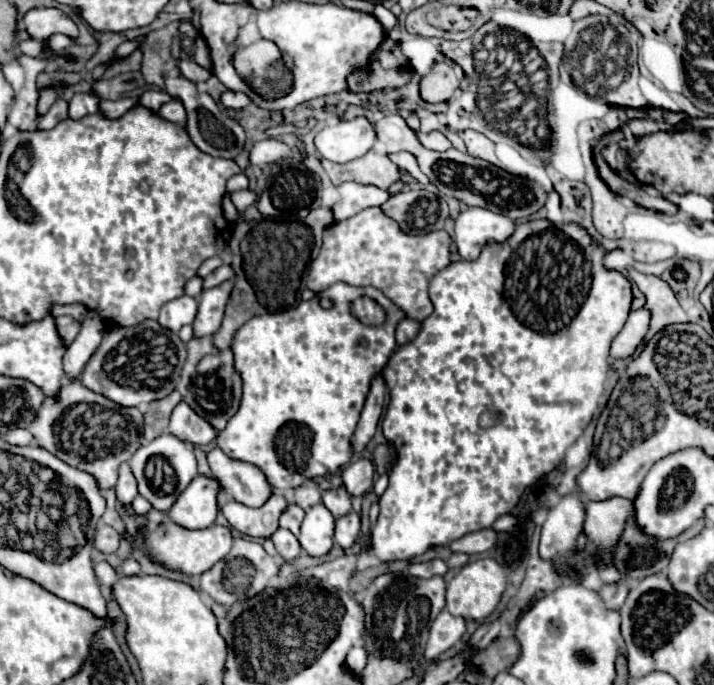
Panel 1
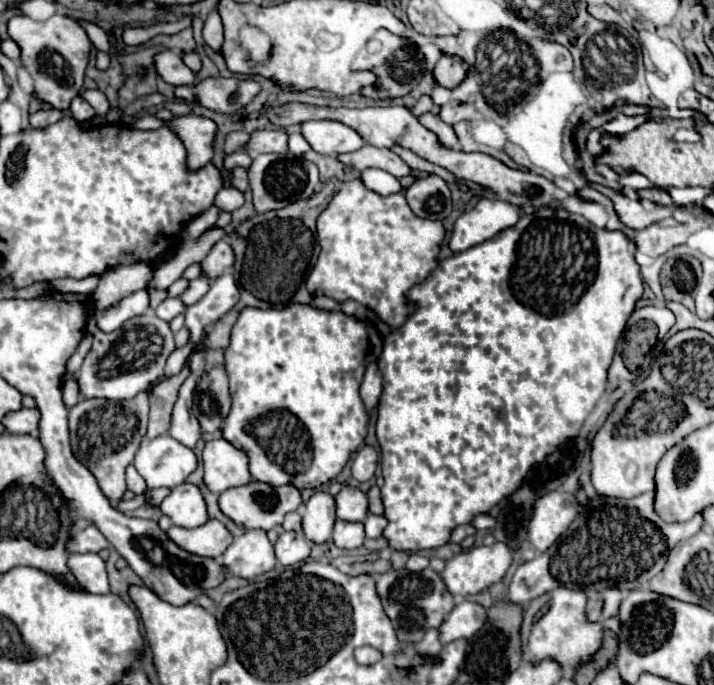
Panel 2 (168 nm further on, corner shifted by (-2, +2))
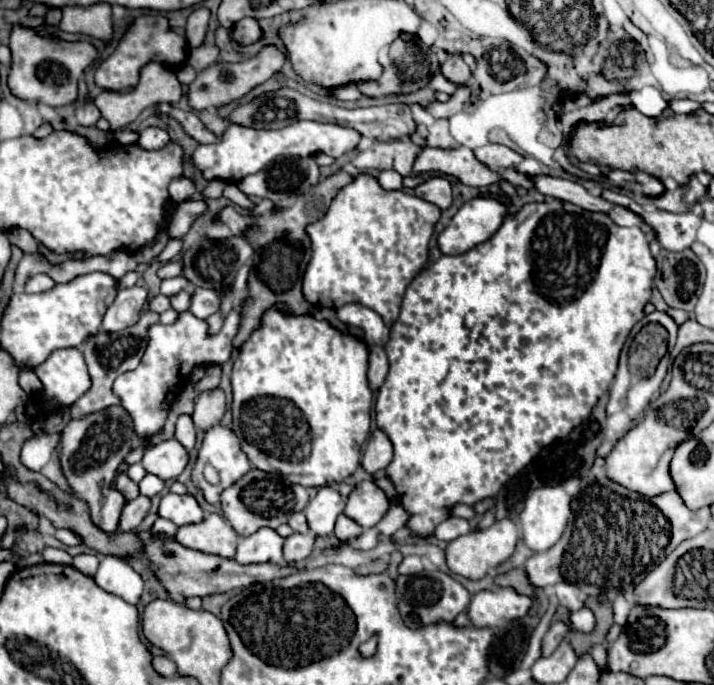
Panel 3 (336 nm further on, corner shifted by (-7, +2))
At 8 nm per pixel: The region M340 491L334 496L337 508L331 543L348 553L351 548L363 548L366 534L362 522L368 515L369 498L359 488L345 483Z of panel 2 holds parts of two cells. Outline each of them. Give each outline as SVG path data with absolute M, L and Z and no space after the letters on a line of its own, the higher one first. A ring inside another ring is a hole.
M345 483L340 491L337 496L334 496L337 503L336 519L346 520L346 522L364 522L369 510L367 494Z
M335 520L331 543L334 543L337 548L343 549L345 553L348 553L351 548L361 549L365 539L366 534L362 523Z

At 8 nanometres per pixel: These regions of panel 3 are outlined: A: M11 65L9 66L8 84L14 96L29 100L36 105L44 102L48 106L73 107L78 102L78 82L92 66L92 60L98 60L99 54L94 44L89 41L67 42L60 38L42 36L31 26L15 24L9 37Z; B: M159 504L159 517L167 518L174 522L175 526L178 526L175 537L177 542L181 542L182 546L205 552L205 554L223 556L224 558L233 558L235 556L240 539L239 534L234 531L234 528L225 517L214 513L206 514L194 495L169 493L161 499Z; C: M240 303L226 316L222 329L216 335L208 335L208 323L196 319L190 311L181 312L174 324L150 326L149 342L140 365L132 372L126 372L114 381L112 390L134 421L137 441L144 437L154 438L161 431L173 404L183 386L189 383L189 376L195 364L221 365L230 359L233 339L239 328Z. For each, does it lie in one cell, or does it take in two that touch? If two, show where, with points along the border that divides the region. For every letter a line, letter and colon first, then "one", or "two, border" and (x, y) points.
A: one
B: two, border (206, 514), (196, 523), (187, 523), (178, 527)
C: one

